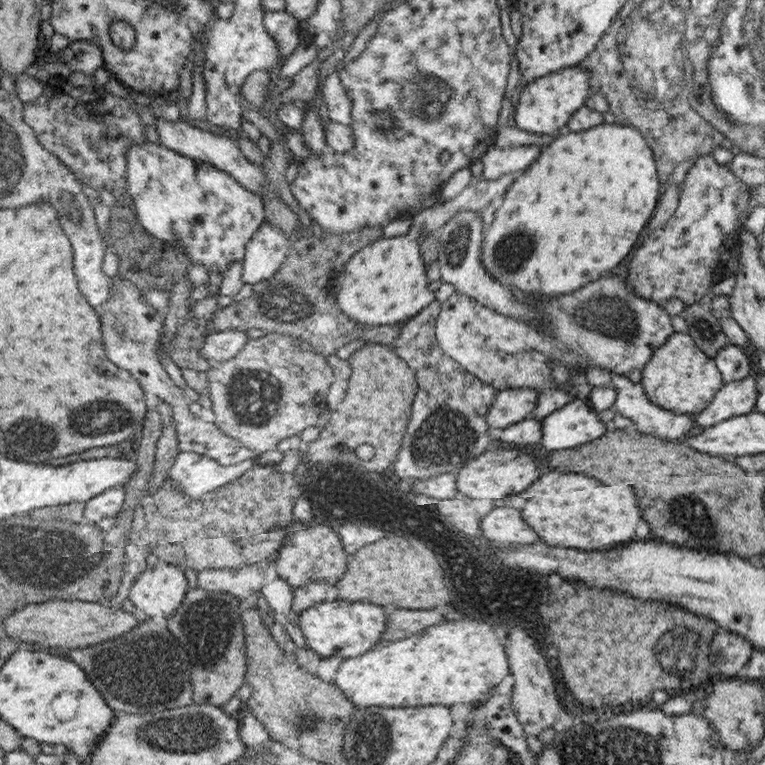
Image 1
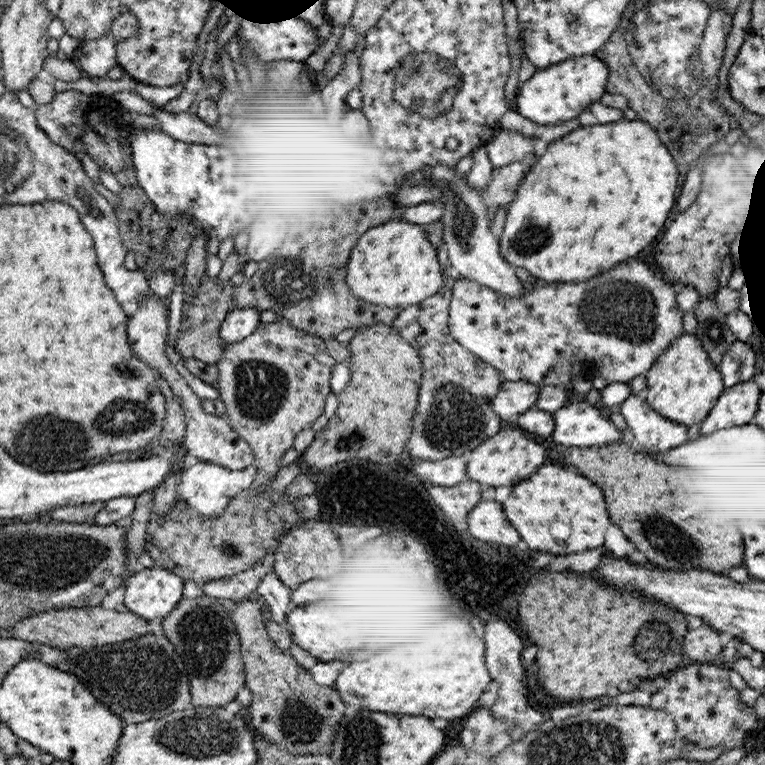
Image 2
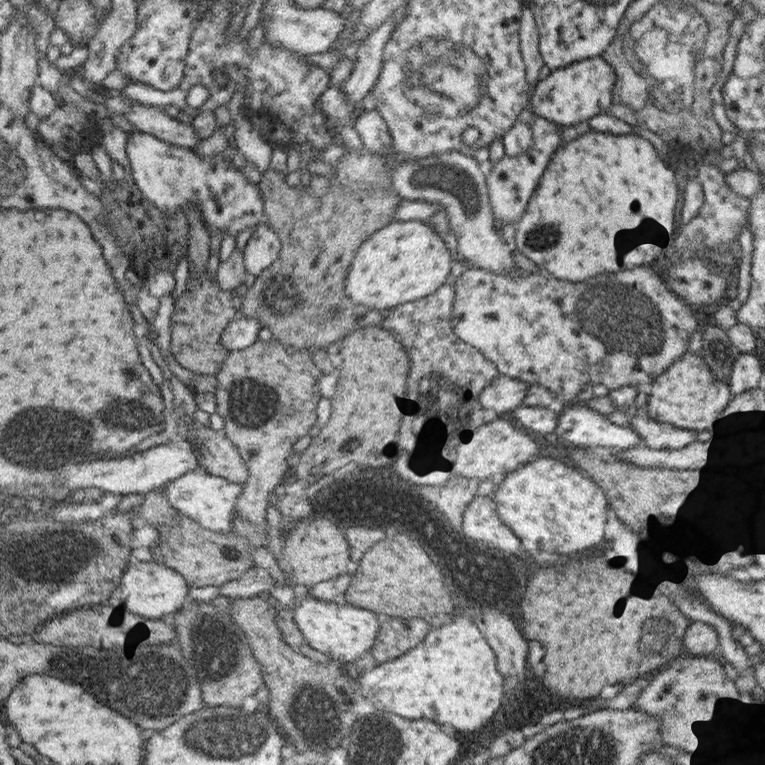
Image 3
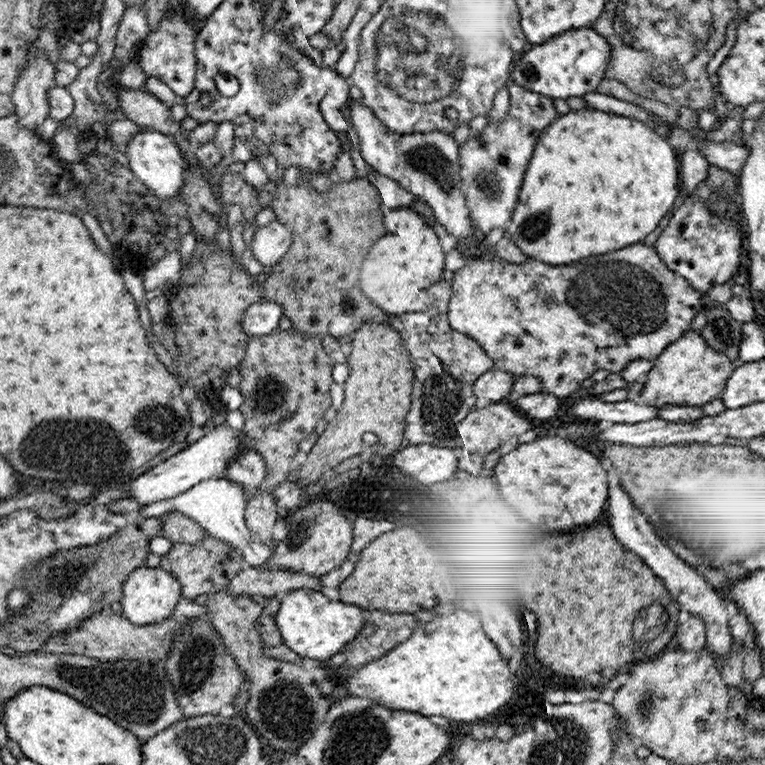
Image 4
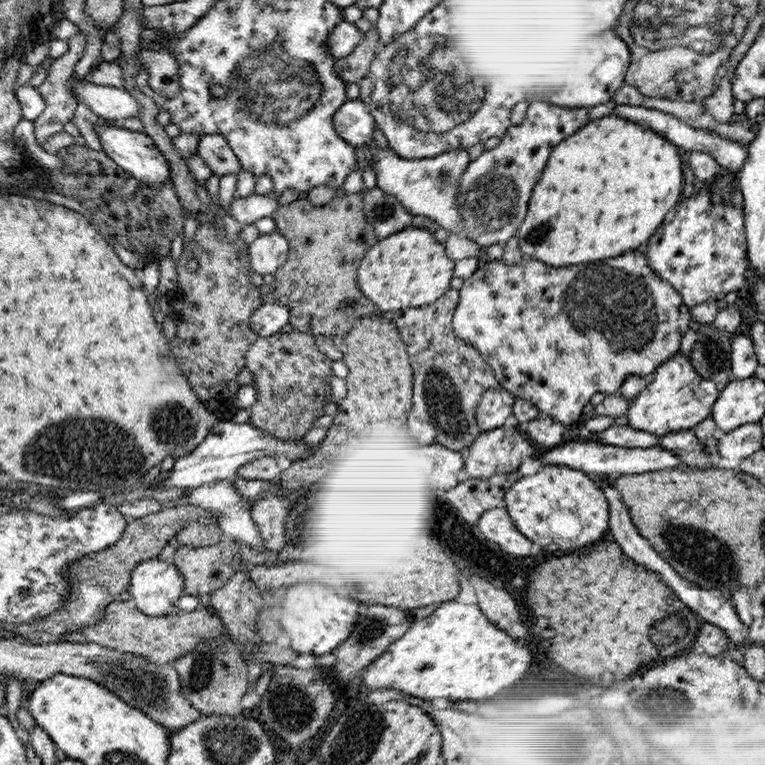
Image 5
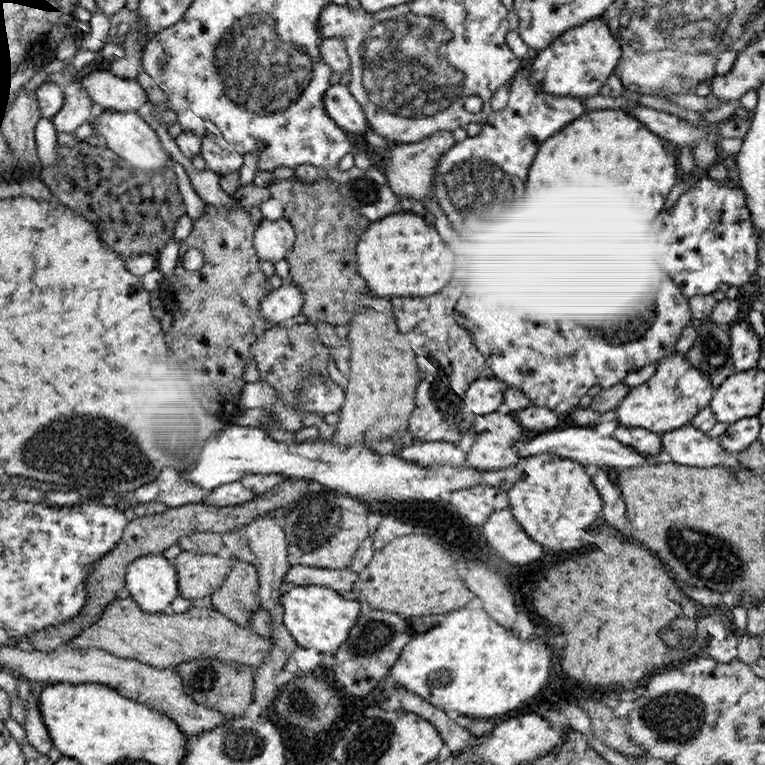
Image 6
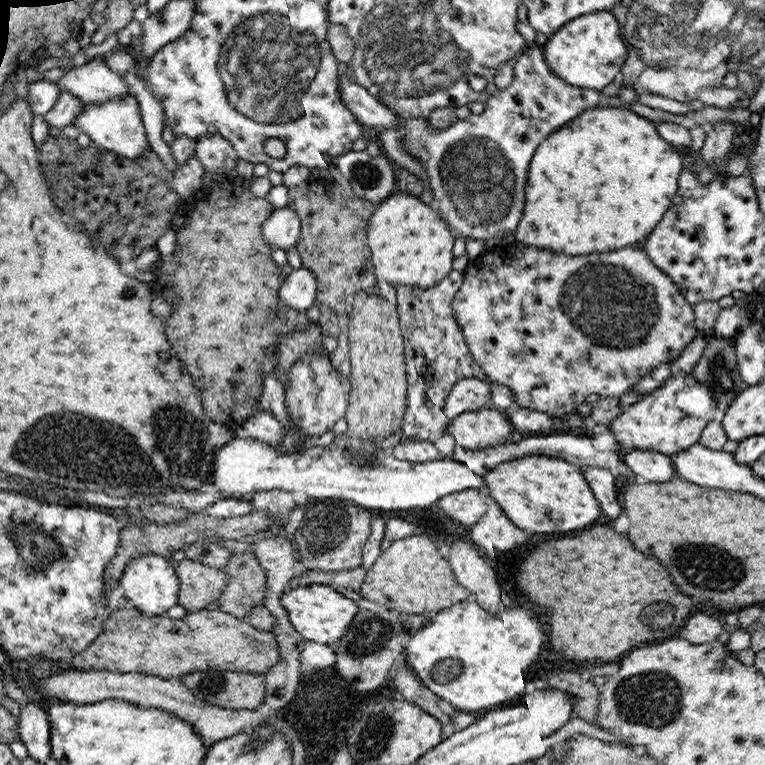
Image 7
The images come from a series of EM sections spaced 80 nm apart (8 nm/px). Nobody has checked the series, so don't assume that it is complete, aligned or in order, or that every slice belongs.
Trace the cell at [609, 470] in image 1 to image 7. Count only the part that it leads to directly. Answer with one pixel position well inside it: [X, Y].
[722, 546]

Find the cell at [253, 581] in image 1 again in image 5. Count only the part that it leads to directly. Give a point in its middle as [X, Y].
[289, 574]

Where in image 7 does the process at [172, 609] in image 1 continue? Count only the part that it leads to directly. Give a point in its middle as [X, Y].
[151, 587]

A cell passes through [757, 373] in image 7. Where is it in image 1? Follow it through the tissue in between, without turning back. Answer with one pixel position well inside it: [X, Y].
[732, 362]

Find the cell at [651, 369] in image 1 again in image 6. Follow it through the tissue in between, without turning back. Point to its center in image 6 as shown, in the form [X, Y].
[678, 393]

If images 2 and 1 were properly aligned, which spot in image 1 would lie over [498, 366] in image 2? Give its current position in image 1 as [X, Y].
[485, 378]

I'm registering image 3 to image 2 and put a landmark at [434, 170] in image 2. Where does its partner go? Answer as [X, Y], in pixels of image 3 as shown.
[448, 165]

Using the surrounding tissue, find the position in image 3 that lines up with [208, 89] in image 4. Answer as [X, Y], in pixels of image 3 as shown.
[200, 84]

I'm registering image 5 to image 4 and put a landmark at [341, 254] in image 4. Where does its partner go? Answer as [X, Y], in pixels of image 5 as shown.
[337, 262]

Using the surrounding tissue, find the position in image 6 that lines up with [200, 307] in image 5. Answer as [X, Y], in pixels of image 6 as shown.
[199, 303]

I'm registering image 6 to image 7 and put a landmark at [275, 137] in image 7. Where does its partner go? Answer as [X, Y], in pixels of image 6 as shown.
[262, 133]

